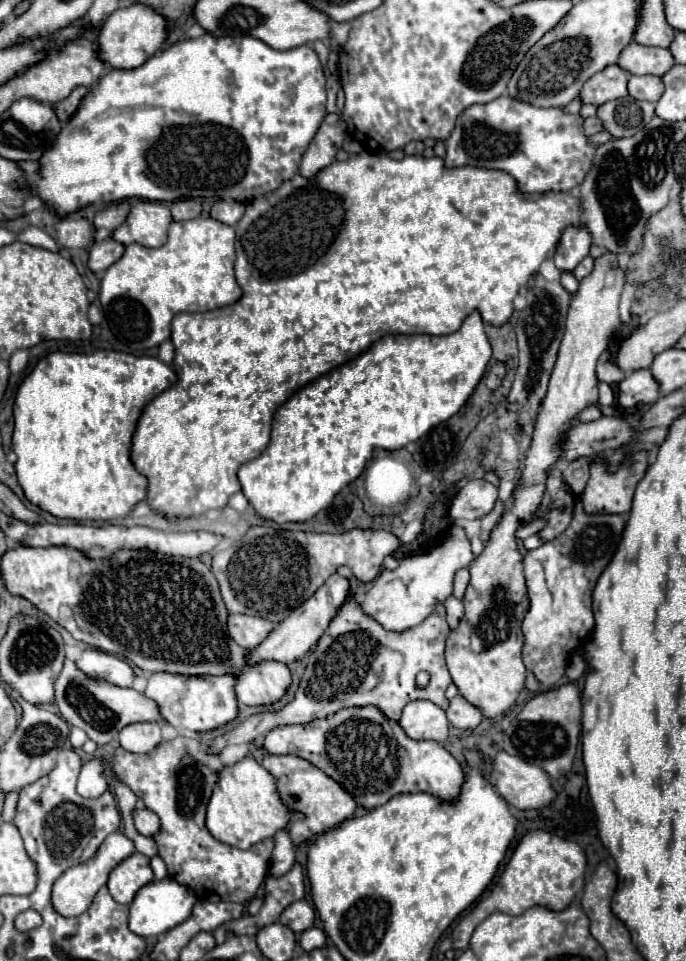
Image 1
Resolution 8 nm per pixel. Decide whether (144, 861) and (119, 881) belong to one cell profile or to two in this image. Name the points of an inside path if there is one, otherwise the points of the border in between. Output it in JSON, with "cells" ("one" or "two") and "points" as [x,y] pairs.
{"cells":"one","points":[[134,861],[119,877]]}

